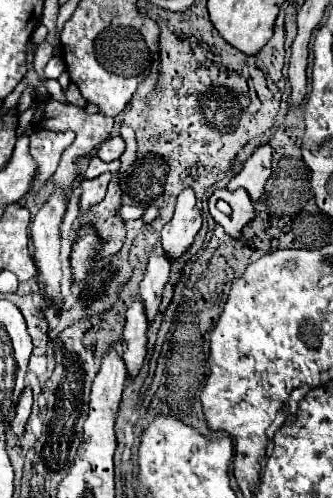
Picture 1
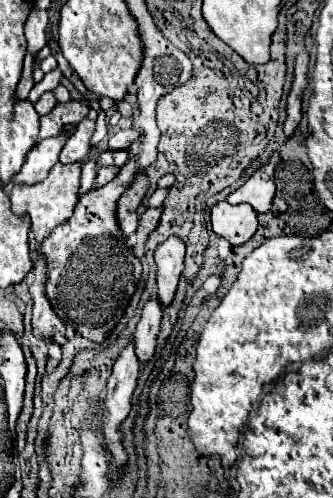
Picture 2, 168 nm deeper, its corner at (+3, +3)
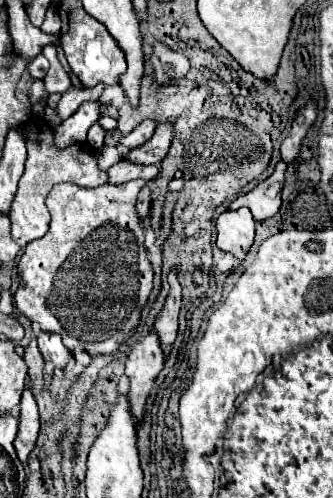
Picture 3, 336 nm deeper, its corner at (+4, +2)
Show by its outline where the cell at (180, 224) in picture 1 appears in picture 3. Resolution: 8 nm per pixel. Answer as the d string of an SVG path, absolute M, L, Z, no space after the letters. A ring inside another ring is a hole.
M174 271L168 275L168 283L170 283L170 295L168 295L166 305L154 323L154 333L160 339L164 355L170 353L172 343L178 335L178 311L180 311L180 297L182 297L180 295L180 283L178 283Z

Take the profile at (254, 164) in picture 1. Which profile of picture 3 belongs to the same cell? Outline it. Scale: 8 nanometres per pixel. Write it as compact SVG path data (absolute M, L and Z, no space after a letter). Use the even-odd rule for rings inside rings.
M280 161L274 169L274 173L258 183L256 189L252 189L250 193L244 193L240 195L232 205L230 209L240 209L240 207L248 207L252 217L256 221L264 221L264 219L270 219L278 213L280 205L282 205L282 185L284 185L284 173L286 173L286 165Z

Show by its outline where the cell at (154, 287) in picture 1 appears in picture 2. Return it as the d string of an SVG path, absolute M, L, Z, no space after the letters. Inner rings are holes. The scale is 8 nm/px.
M153 294L141 312L141 320L137 324L137 330L133 334L135 338L135 354L139 362L149 362L155 352L155 336L159 332L161 322L161 306L157 304L157 296Z

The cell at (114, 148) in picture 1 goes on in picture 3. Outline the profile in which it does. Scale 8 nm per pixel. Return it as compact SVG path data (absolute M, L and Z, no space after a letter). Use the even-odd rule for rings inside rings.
M144 119L132 133L120 137L118 143L120 143L124 149L136 149L136 147L144 145L144 143L152 137L154 129L156 129L156 121L152 121L152 119Z

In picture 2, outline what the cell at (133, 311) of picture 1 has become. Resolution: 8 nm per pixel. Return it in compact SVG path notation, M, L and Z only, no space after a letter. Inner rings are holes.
M133 340L127 342L127 346L121 350L117 362L113 364L113 374L107 382L107 396L105 396L105 410L101 416L103 432L105 432L105 444L107 450L113 456L115 464L125 464L127 454L121 448L121 434L119 426L127 418L131 410L131 394L137 386L139 378L139 360L135 356Z

